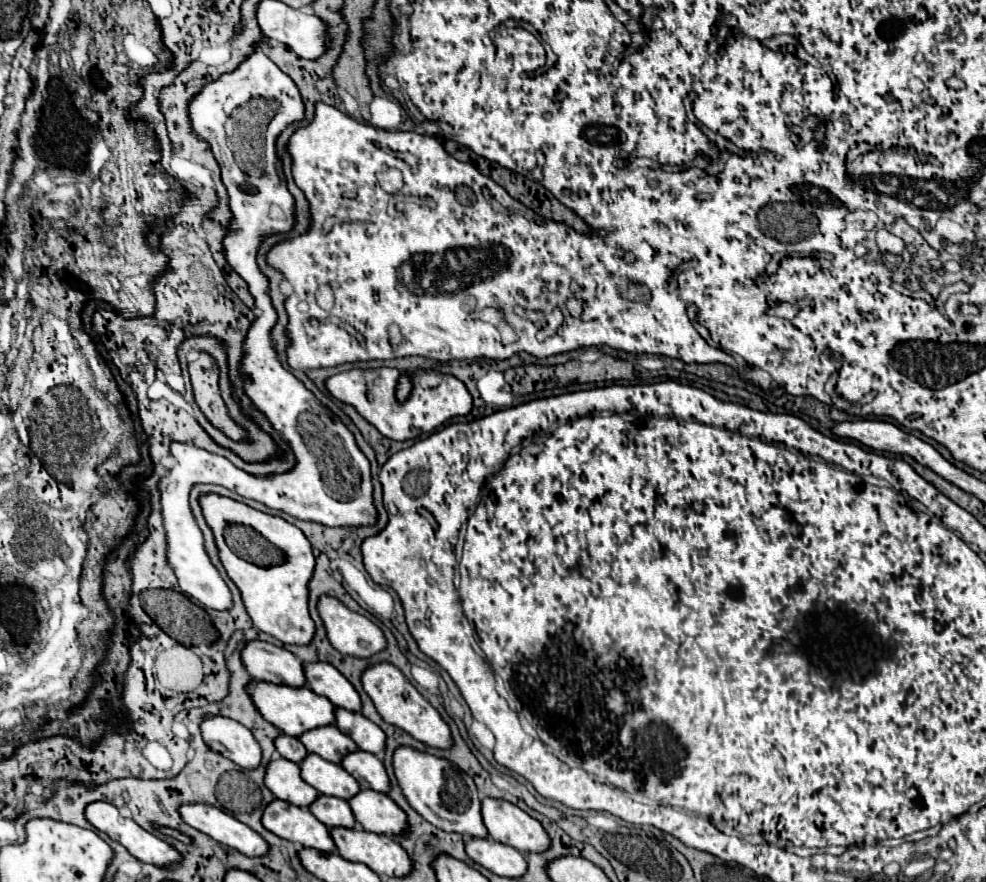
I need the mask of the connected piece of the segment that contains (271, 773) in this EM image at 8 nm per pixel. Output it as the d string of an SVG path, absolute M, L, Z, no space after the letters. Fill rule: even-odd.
M277 757L275 761L271 761L271 765L267 765L263 781L277 799L299 807L309 807L319 795L317 789L311 789L311 785L301 779L299 765L287 761L285 757Z

